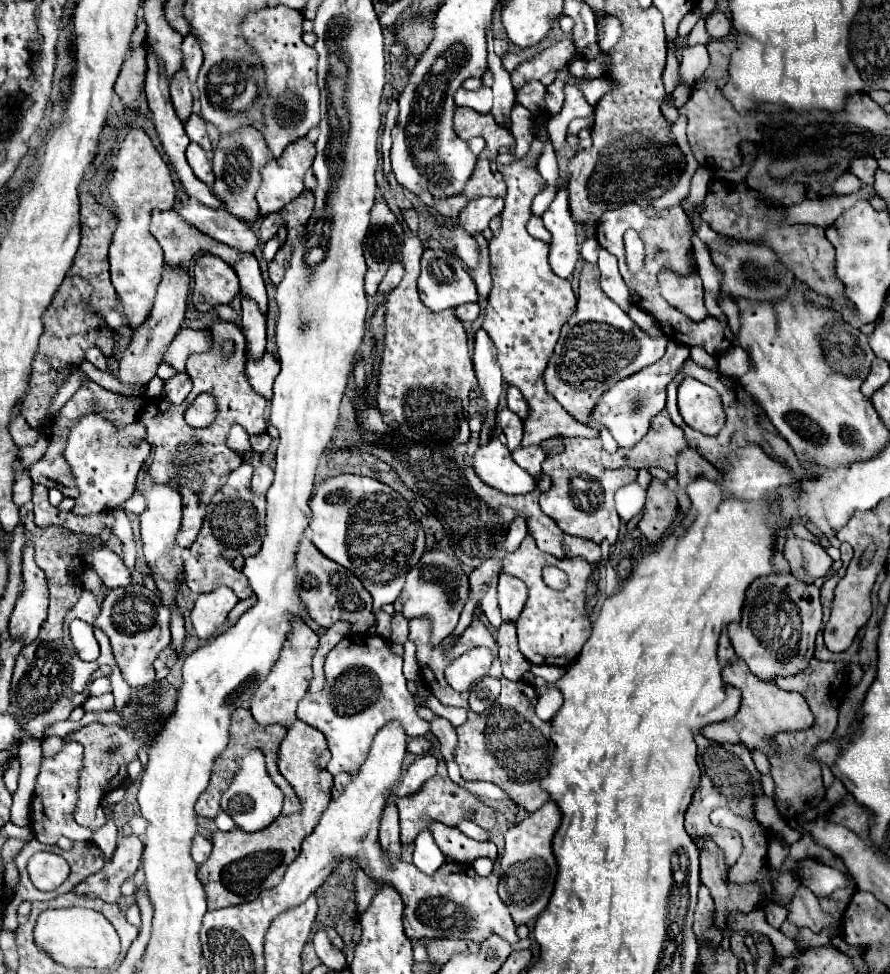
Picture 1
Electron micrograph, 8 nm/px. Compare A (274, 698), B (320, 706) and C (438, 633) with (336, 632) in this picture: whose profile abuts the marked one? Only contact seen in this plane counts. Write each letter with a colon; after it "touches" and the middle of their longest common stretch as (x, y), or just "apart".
A: touches (315, 652)
B: touches (331, 649)
C: apart

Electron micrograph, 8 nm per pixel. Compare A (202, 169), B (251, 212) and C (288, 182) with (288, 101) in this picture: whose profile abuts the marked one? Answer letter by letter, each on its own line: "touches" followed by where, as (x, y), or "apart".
A: apart
B: touches (266, 143)
C: touches (287, 145)

